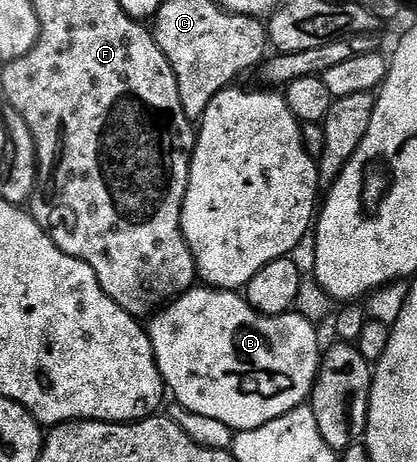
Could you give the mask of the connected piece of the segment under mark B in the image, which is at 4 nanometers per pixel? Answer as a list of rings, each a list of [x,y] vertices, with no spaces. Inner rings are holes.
[[[200,284],[169,302],[147,323],[146,329],[171,397],[173,394],[183,409],[198,412],[198,416],[222,420],[233,432],[262,428],[262,424],[286,416],[286,412],[305,405],[312,397],[322,345],[316,335],[317,327],[298,312],[266,316],[257,312],[243,293]]]

